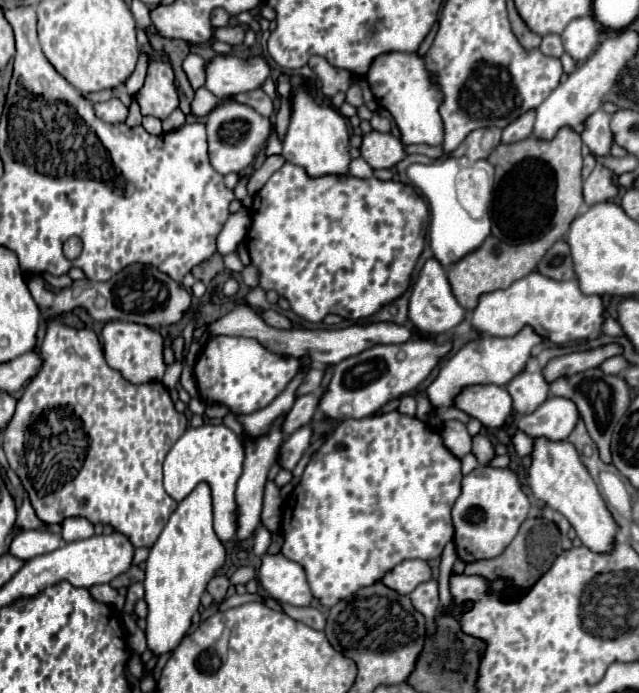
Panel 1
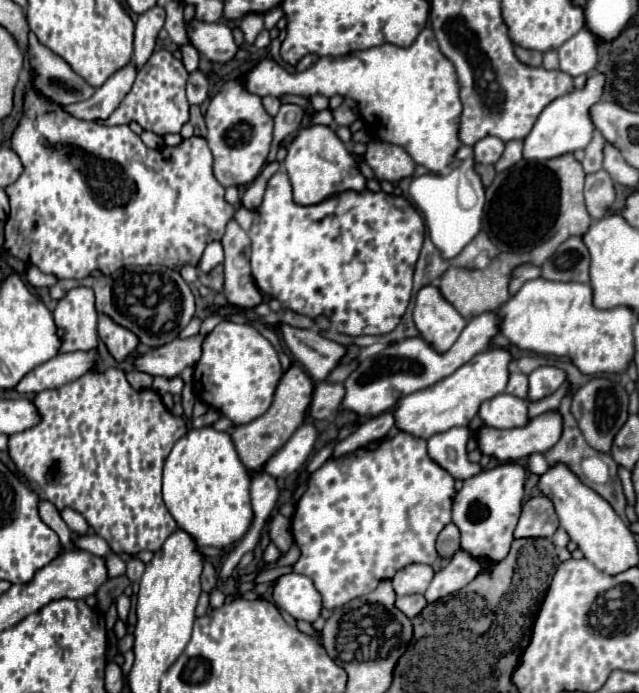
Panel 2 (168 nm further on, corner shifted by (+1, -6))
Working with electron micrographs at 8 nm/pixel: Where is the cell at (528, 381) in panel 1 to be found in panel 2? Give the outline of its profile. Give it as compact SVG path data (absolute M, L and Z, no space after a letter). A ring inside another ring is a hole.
M511 373L509 381L507 381L507 389L505 393L517 395L517 397L527 397L527 375L523 373Z

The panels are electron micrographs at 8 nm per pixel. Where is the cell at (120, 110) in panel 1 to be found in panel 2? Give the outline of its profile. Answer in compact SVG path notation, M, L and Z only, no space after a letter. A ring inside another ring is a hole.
M127 63L123 69L115 71L101 87L95 89L93 97L81 103L73 103L69 107L61 107L69 115L77 119L107 119L123 101L123 97L129 93L133 81L135 81L137 69L133 63Z

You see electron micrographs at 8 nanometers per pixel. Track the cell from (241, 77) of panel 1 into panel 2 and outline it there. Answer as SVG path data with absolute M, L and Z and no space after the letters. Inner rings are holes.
M425 27L409 47L385 43L365 51L351 51L341 57L321 57L313 67L297 73L289 73L273 59L263 59L247 75L247 89L259 97L349 95L377 139L403 147L417 165L423 165L433 173L441 173L455 163L455 153L463 145L457 139L463 111L457 73L453 63L441 53L429 27Z

